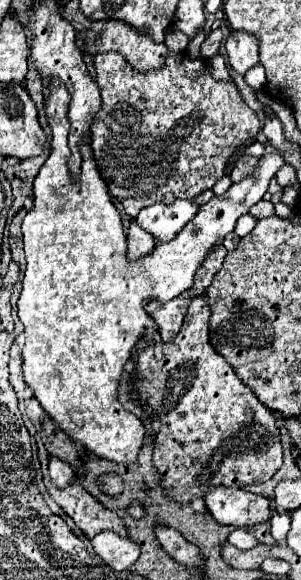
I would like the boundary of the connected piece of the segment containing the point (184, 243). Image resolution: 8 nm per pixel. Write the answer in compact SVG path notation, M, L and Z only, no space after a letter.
M61 82L51 84L49 98L45 102L49 128L53 132L51 154L35 178L35 204L23 218L27 268L23 276L23 290L17 302L19 320L25 324L27 336L23 346L23 376L47 416L57 424L59 430L69 436L71 442L79 442L89 454L97 458L105 458L115 464L131 464L141 452L145 428L135 414L121 406L117 392L123 368L131 358L131 350L137 346L137 342L147 330L157 330L155 320L147 316L143 304L147 300L167 304L169 300L191 288L195 272L199 264L203 264L203 260L207 258L207 252L211 252L215 244L223 242L225 236L233 232L237 218L247 214L249 208L263 198L271 178L285 164L285 160L279 150L261 156L253 174L245 176L237 184L231 184L223 196L213 196L207 204L201 204L199 212L195 214L195 220L191 220L191 224L187 224L177 234L177 238L169 242L157 240L153 252L143 256L143 260L131 262L127 256L127 238L121 226L121 216L111 202L103 178L97 172L89 144L81 146L83 162L79 180L73 180L67 170L67 104L67 88Z

